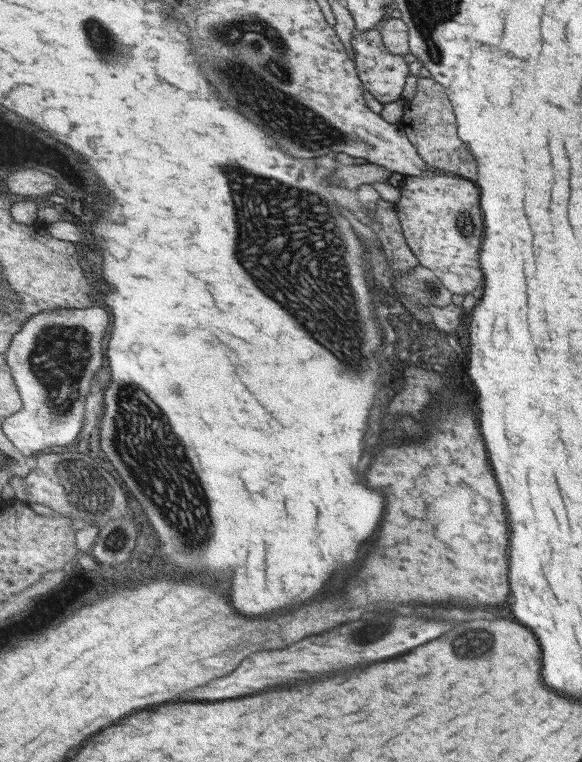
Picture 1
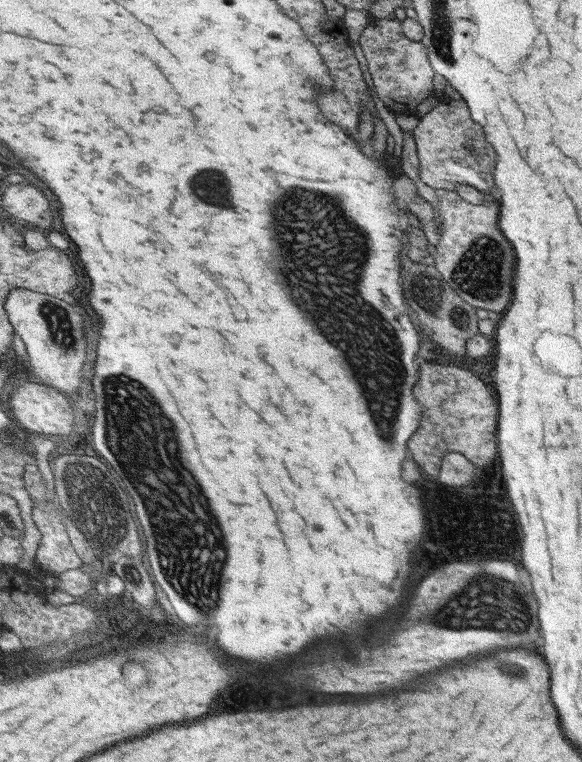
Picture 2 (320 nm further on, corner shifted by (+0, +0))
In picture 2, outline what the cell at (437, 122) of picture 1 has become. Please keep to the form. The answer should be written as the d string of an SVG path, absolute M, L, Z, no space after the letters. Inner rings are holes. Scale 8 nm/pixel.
M449 99L448 103L438 103L433 109L425 113L411 132L416 144L416 154L419 159L419 178L429 187L437 192L439 190L446 193L453 193L455 185L469 185L478 192L490 193L493 186L492 170L495 164L495 152L489 144L483 142L483 132L479 126L469 120L467 108L463 100L457 102L456 99Z

